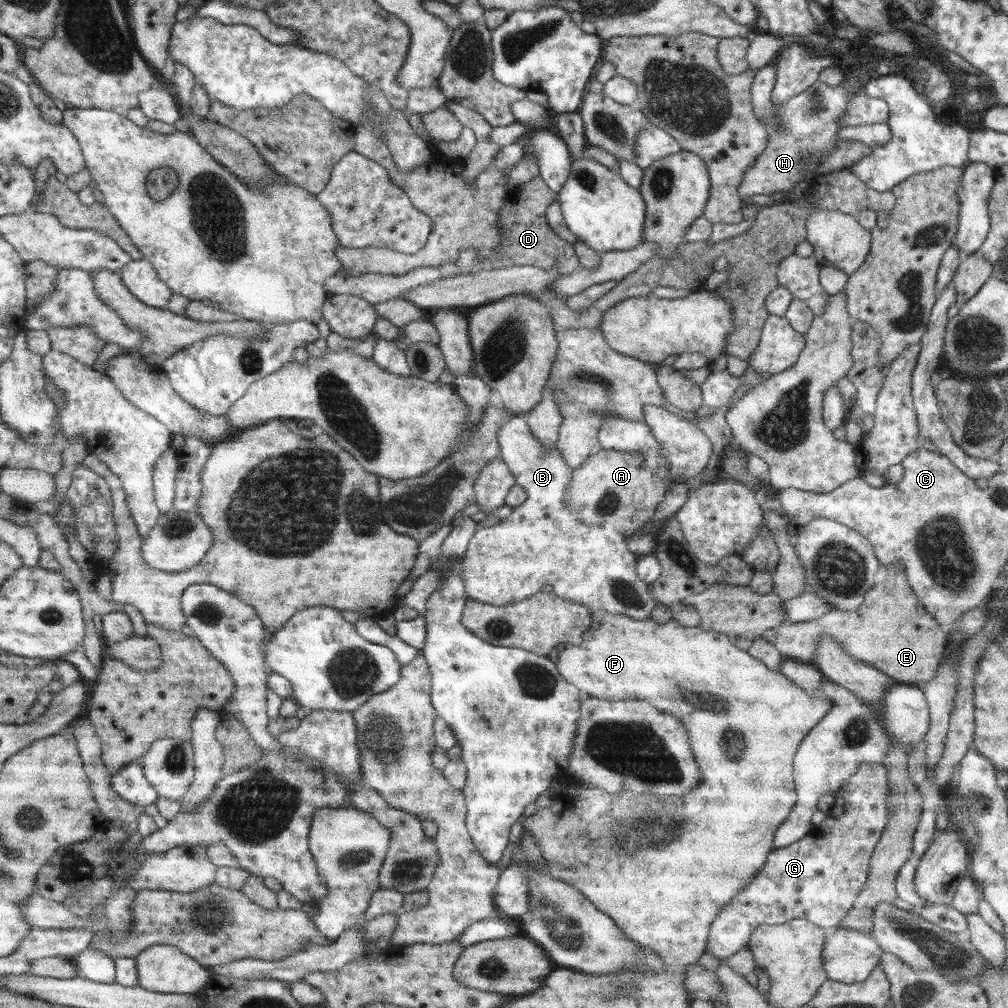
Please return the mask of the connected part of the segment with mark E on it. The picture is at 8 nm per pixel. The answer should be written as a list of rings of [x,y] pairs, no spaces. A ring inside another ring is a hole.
[[[893,562],[893,564],[884,565],[886,566],[886,572],[888,572],[887,576],[882,582],[872,585],[862,604],[856,610],[848,612],[847,610],[832,609],[814,620],[792,624],[782,623],[776,628],[765,630],[761,637],[773,644],[784,658],[796,659],[810,664],[817,653],[819,638],[822,635],[828,635],[835,638],[837,645],[840,645],[848,654],[868,663],[895,681],[905,685],[922,687],[924,682],[934,678],[938,665],[944,659],[947,642],[949,641],[949,631],[943,632],[934,617],[921,605],[912,587],[908,584],[903,564]]]

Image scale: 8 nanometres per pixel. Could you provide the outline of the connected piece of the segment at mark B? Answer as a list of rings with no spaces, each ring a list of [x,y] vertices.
[[[523,416],[508,419],[497,432],[500,458],[508,465],[515,481],[526,492],[526,500],[507,519],[494,526],[478,526],[464,554],[462,578],[470,599],[494,606],[525,599],[536,594],[544,586],[552,586],[552,592],[564,600],[577,602],[592,613],[605,610],[610,614],[624,614],[634,620],[648,620],[655,612],[657,600],[648,584],[638,578],[635,566],[637,555],[627,547],[627,538],[610,525],[586,524],[569,506],[568,483],[572,482],[572,468],[568,466],[557,446],[547,450],[532,434]]]

